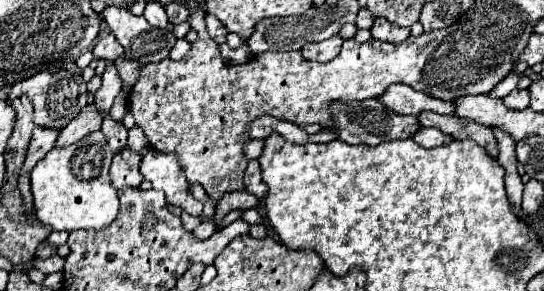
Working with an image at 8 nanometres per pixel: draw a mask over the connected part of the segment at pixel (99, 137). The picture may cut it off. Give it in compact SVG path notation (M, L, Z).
M100 131L86 135L78 143L62 149L52 149L32 169L34 211L42 225L52 231L98 231L110 225L118 213L118 193L110 183L108 169L112 151Z

